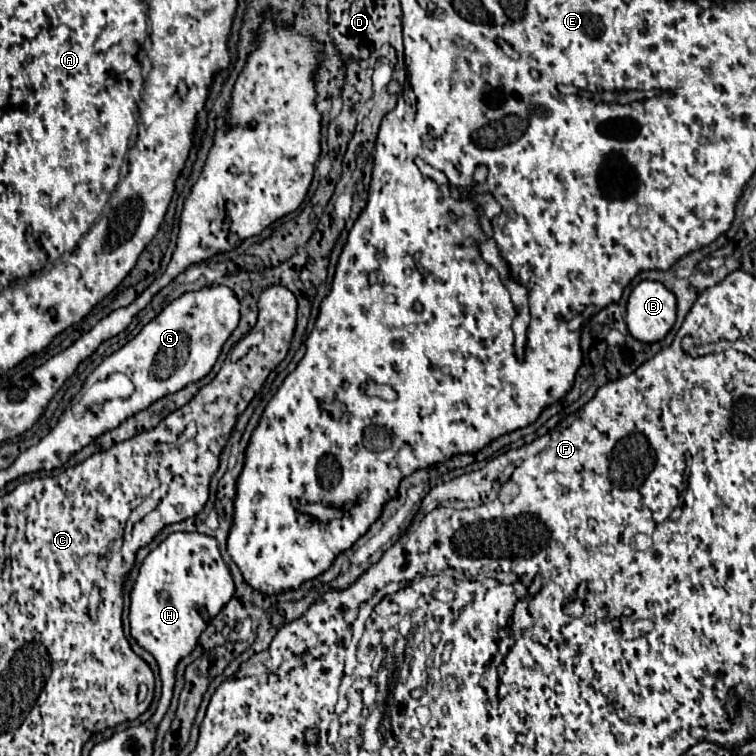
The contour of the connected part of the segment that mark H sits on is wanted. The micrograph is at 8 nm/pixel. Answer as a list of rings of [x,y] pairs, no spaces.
[[[172,533],[144,559],[130,591],[130,635],[156,659],[164,697],[172,697],[178,661],[192,653],[202,629],[208,625],[206,619],[218,615],[232,595],[230,569],[210,535]]]

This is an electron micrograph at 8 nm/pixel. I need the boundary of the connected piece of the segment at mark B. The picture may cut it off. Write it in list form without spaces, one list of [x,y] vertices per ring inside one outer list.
[[[640,281],[626,305],[626,325],[634,339],[662,341],[676,321],[676,297],[658,281]]]

